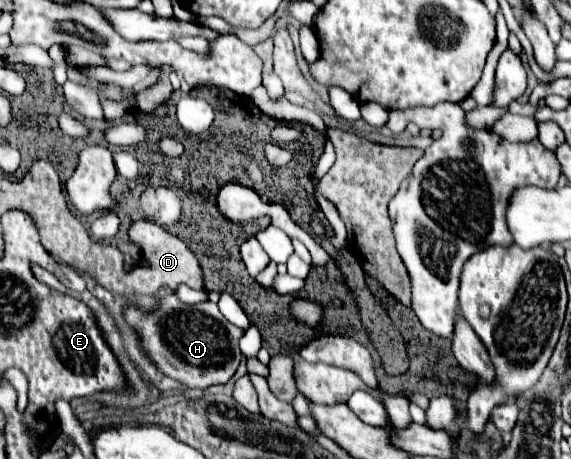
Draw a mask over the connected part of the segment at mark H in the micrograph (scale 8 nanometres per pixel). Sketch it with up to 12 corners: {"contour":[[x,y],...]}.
{"contour":[[209,300],[129,308],[143,350],[187,388],[229,382],[243,358]]}

